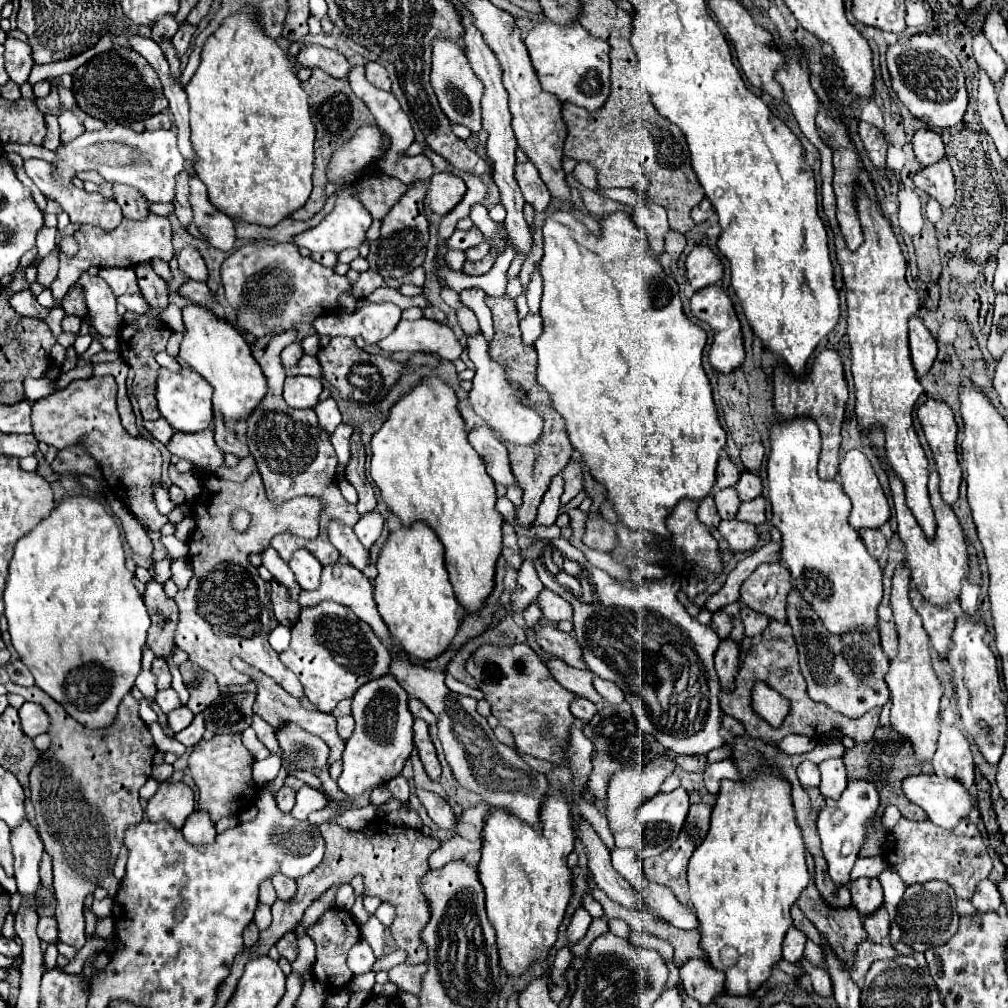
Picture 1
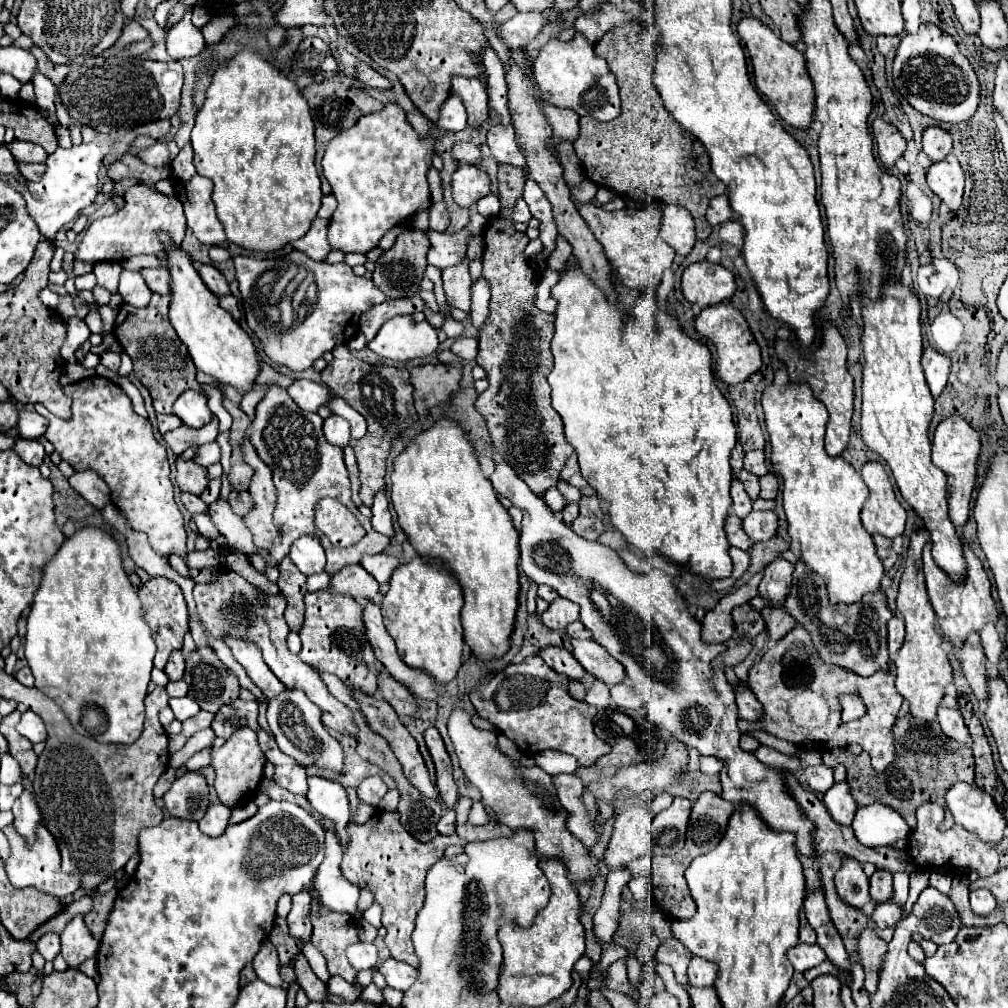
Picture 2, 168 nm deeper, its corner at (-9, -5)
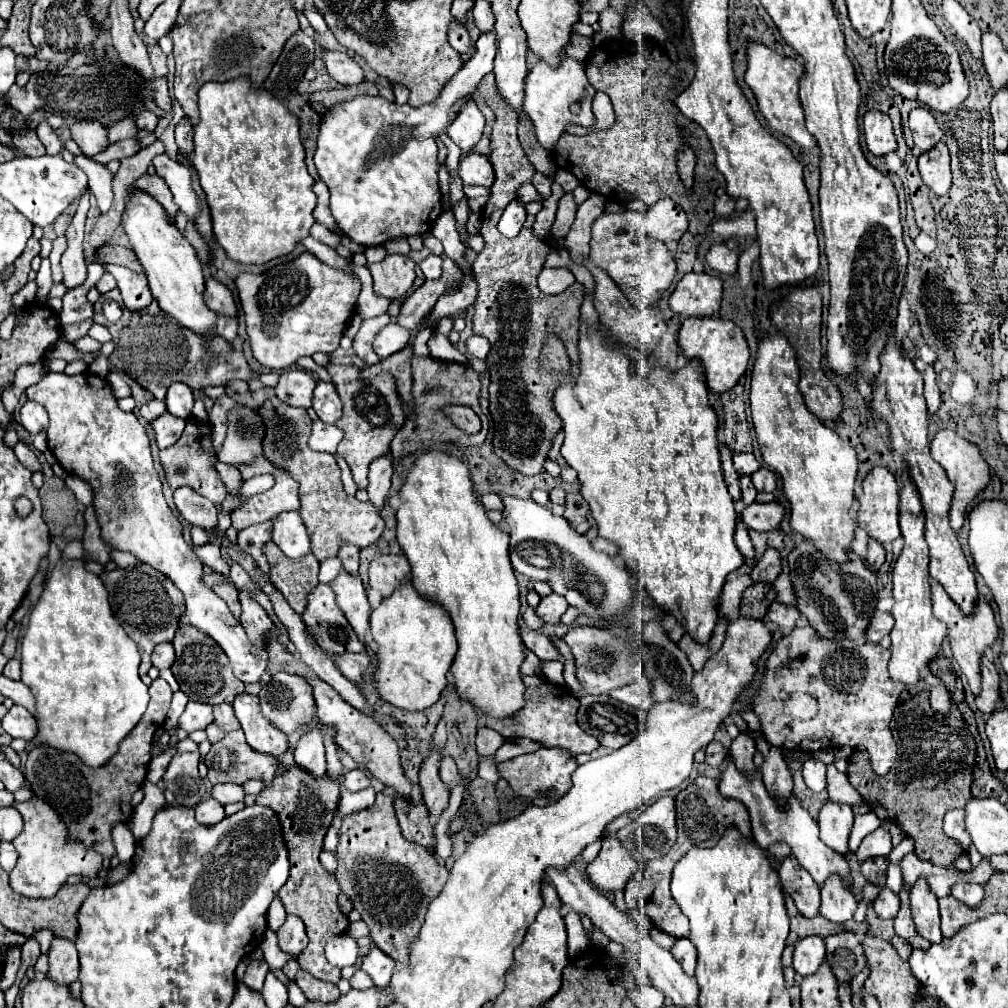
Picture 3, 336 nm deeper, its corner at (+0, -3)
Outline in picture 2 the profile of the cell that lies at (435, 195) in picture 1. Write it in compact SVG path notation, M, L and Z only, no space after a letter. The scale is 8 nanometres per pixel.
M463 164L451 176L451 194L461 208L471 208L491 192L491 182L483 170Z

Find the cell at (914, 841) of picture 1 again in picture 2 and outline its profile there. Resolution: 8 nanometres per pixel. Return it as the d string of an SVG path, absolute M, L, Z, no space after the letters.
M923 804L917 808L917 828L909 834L907 854L919 868L935 868L935 870L951 870L949 874L961 876L975 872L979 878L991 876L999 870L999 854L995 846L983 842L977 834L961 826L953 826L947 832L939 832L937 824L943 820L943 808L937 804Z

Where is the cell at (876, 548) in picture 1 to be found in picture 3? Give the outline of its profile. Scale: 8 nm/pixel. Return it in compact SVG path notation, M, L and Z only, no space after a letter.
M870 540L870 542L868 542L866 560L868 560L868 564L870 564L874 570L878 570L878 568L884 564L884 548L882 548L880 542L876 542L876 540Z

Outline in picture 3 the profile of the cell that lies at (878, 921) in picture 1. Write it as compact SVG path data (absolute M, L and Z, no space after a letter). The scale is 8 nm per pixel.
M884 886L880 890L880 894L878 894L878 898L874 900L874 908L876 908L878 916L882 916L882 918L894 918L898 914L898 910L900 910L900 898L890 888Z

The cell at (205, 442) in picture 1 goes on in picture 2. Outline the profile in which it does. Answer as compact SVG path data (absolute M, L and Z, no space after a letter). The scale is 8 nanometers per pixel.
M213 420L211 424L195 430L195 428L187 428L187 426L179 426L177 430L165 434L165 442L169 444L169 448L175 452L175 454L181 454L185 452L187 448L199 448L207 442L215 442L217 438L217 420Z

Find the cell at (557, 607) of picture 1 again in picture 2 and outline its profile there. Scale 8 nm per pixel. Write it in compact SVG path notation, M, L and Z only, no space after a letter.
M555 598L541 620L551 630L565 630L565 626L579 620L579 606L567 598Z

